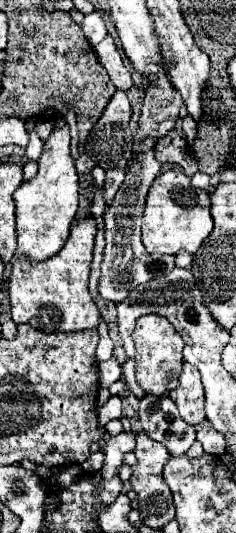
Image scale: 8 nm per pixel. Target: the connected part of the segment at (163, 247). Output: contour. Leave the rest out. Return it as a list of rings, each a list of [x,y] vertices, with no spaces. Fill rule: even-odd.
[[[166,170],[162,172],[146,198],[146,210],[142,218],[142,242],[146,250],[158,252],[158,254],[176,254],[180,248],[194,254],[200,244],[208,238],[212,232],[212,216],[210,216],[210,204],[208,204],[208,192],[194,188],[190,184],[190,176],[186,176],[182,170]]]

